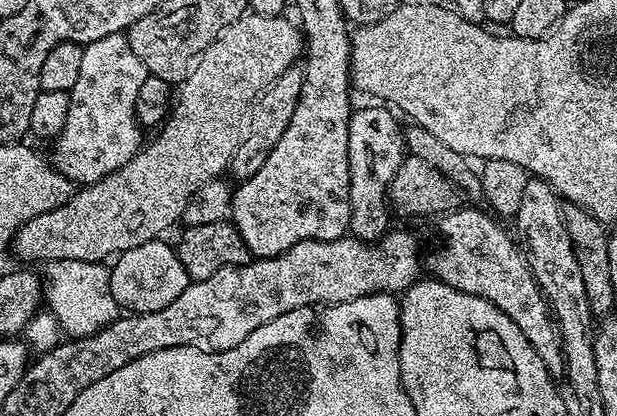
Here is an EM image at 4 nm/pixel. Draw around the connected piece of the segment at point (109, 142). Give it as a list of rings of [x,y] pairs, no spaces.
[[[124,33],[109,34],[84,47],[81,75],[77,77],[77,86],[73,86],[69,93],[69,118],[65,118],[65,130],[61,130],[61,134],[53,141],[55,153],[50,153],[49,156],[53,168],[56,168],[65,179],[72,180],[75,186],[95,184],[101,178],[113,174],[113,170],[125,166],[125,162],[129,162],[139,153],[141,125],[135,117],[135,107],[137,90],[141,90],[141,82],[145,82],[148,75],[147,68],[141,62],[141,58],[133,54]]]

